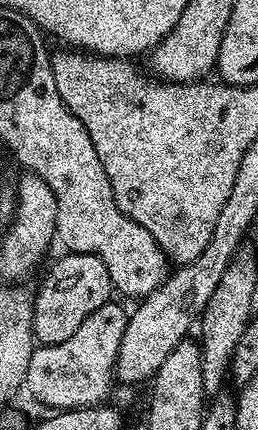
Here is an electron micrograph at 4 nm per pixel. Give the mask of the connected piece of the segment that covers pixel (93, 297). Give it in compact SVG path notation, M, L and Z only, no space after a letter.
M64 254L64 259L59 259L47 271L39 292L34 292L33 325L31 334L36 344L57 345L66 341L77 328L81 321L89 317L89 313L97 313L101 305L105 305L112 298L113 288L109 269L105 269L103 262L95 255Z

